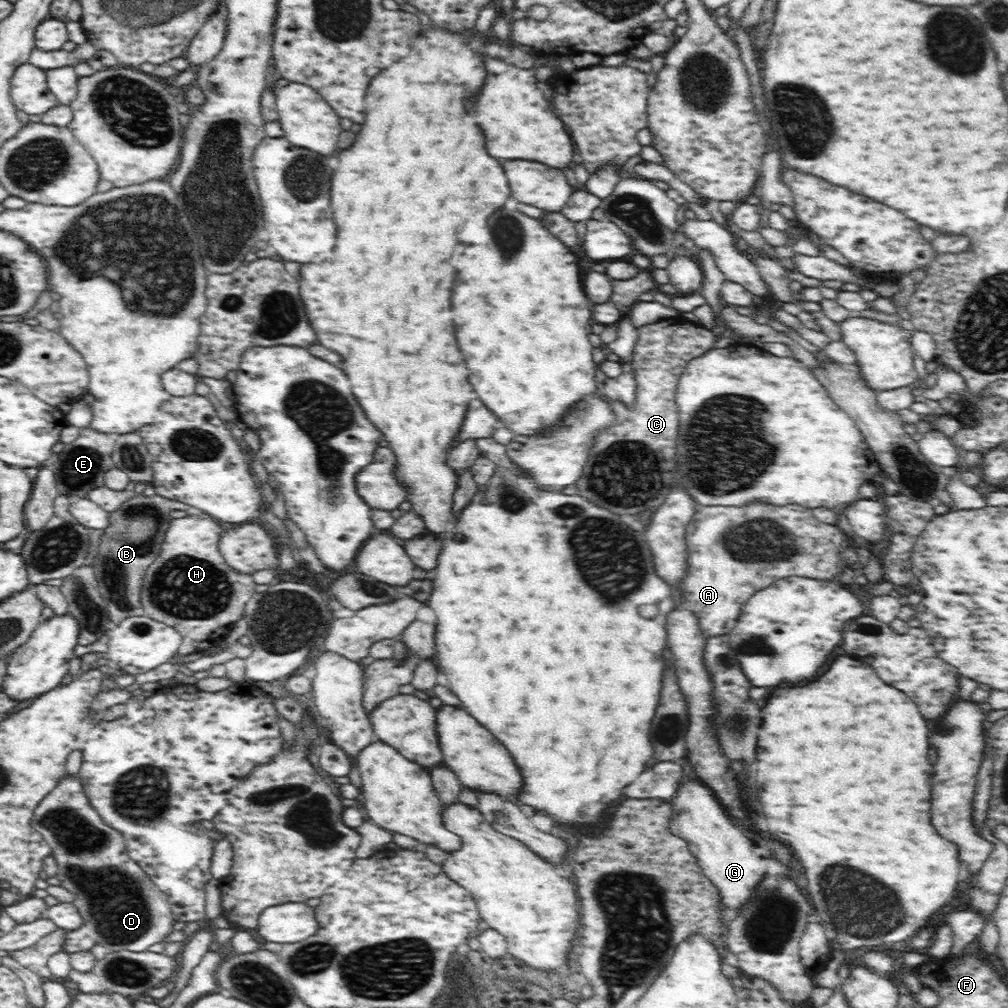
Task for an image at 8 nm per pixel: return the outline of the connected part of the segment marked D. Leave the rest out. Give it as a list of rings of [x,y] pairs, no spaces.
[[[66,776],[55,784],[34,809],[34,830],[44,835],[44,840],[50,845],[52,855],[58,863],[56,878],[60,887],[74,895],[72,907],[76,908],[83,919],[80,928],[68,931],[62,945],[63,951],[68,954],[74,952],[88,952],[96,944],[106,948],[106,952],[144,952],[149,946],[162,943],[168,934],[174,932],[175,918],[167,897],[150,881],[142,868],[128,856],[126,843],[121,832],[109,827],[90,804],[82,784]]]

